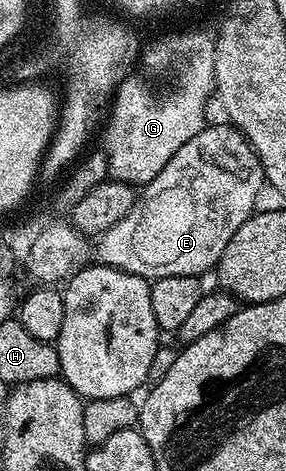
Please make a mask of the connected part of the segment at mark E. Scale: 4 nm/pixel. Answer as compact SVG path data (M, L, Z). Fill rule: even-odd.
M230 124L222 125L204 125L203 130L197 132L197 136L193 136L193 140L181 144L181 148L177 148L177 152L173 152L173 160L169 160L169 164L165 164L165 168L161 168L161 172L157 172L157 176L153 176L153 180L145 183L141 193L135 199L133 208L129 208L129 212L125 216L121 216L121 220L117 220L117 224L113 224L113 228L109 228L104 234L98 235L93 246L93 258L98 265L116 266L119 270L124 270L133 276L141 276L148 280L164 278L165 276L189 276L194 278L203 276L206 270L214 271L218 267L221 252L225 252L225 244L229 244L229 240L233 240L233 232L237 232L237 228L241 228L241 224L245 224L245 220L251 218L253 211L256 209L255 201L259 198L259 189L264 189L265 186L259 158L255 154L255 149L247 143L247 137Z

